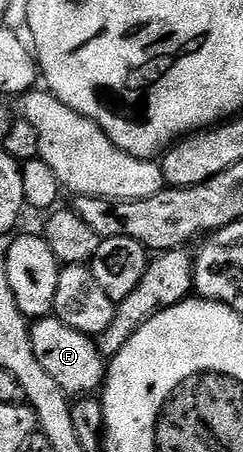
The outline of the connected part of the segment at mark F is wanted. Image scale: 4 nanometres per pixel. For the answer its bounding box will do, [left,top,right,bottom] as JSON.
[29,316,106,396]

